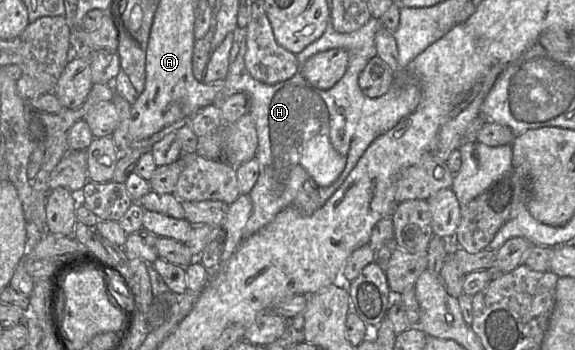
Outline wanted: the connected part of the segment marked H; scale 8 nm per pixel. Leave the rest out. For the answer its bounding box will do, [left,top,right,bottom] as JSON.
[223,17,422,240]

